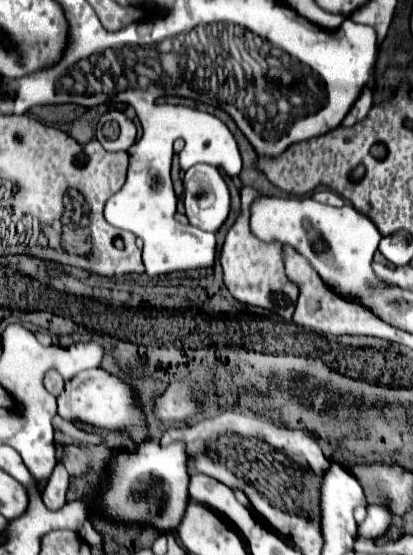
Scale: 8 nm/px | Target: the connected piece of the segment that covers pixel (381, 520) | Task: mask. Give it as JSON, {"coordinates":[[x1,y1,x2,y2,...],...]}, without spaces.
{"coordinates":[[367,505,367,517,365,521,357,527,357,537,367,537,367,539,379,539,383,537,393,523,393,515,387,507,383,505]]}

